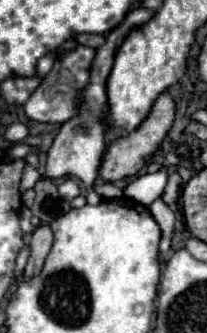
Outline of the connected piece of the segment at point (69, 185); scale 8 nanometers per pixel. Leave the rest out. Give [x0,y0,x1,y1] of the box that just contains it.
[59,180,79,200]

